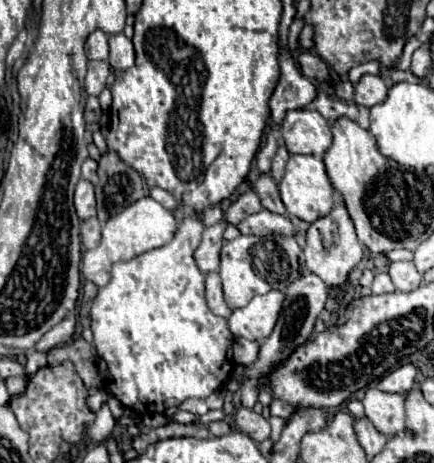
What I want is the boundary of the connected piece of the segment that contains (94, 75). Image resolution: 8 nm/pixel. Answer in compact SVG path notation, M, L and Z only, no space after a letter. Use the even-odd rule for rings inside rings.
M89 61L89 69L85 77L85 91L93 97L99 97L99 93L107 85L107 75L109 75L109 65L105 61Z

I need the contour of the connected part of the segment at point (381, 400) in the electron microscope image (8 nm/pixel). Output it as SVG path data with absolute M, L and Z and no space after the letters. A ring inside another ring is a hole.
M369 389L363 397L363 407L367 419L387 437L403 431L405 427L405 409L403 395L383 393L379 389Z

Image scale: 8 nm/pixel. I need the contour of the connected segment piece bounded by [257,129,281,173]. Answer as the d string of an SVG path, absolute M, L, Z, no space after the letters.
M271 129L271 131L269 131L263 149L257 153L257 167L259 167L259 173L269 173L269 169L271 169L271 159L275 157L279 137L281 137L279 129Z

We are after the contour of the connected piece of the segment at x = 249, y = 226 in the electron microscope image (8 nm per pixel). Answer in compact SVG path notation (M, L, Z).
M267 209L249 215L245 221L241 221L239 231L243 235L287 235L287 237L297 237L299 229L291 223L287 215L277 215Z

